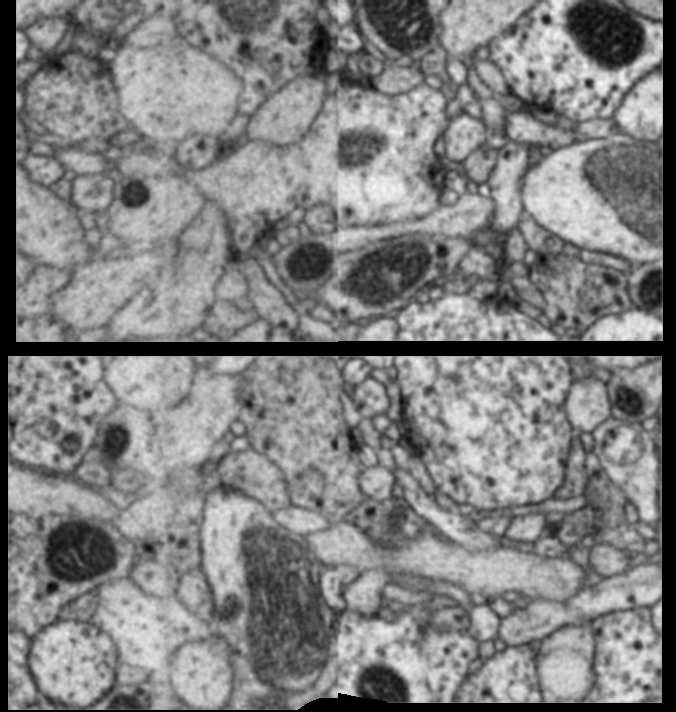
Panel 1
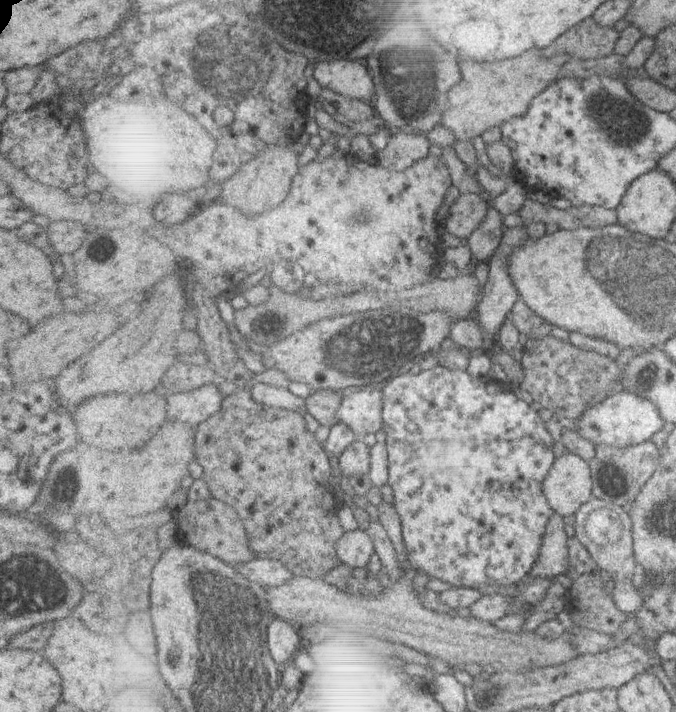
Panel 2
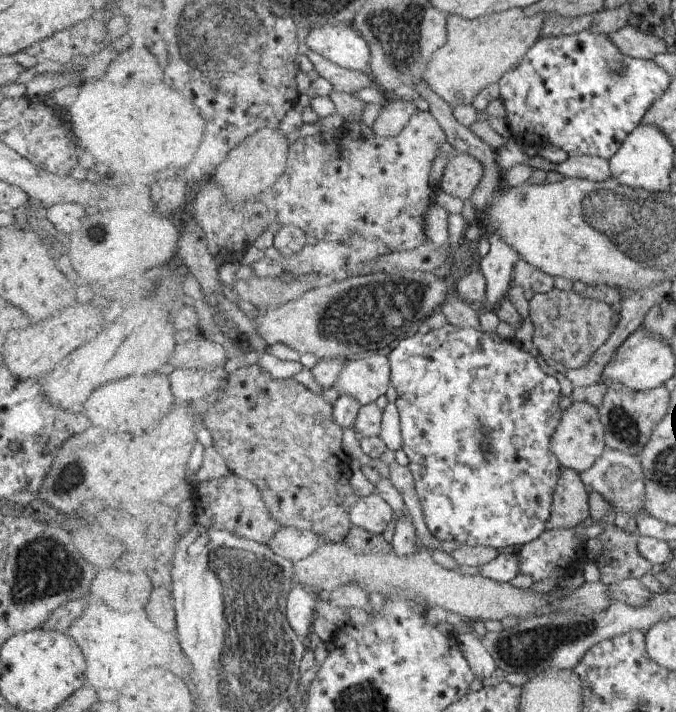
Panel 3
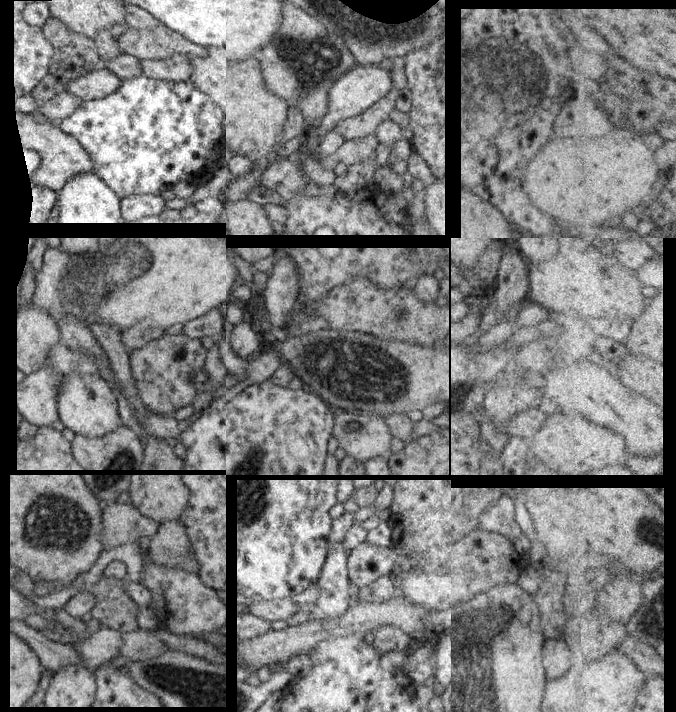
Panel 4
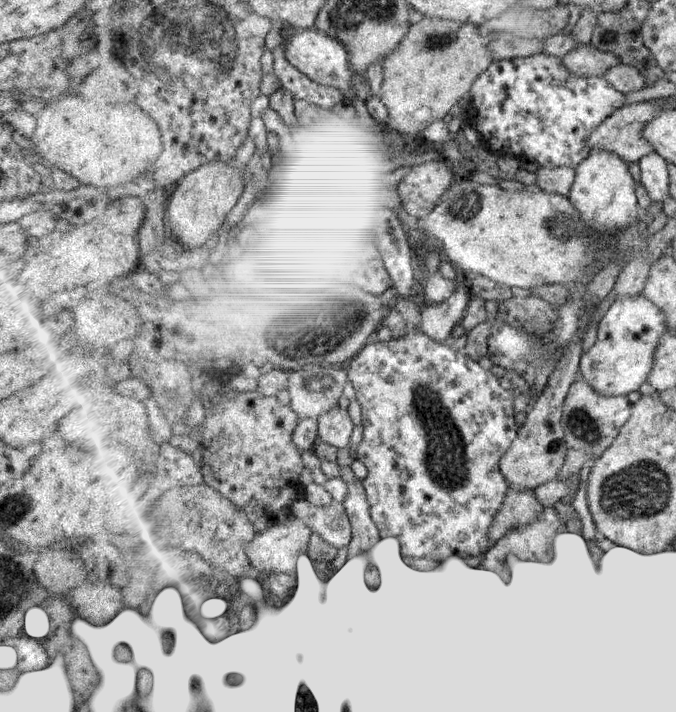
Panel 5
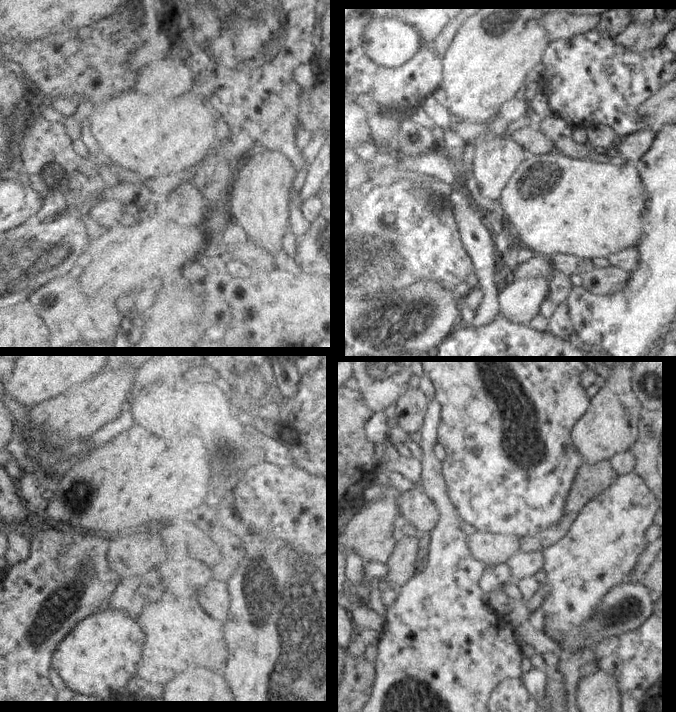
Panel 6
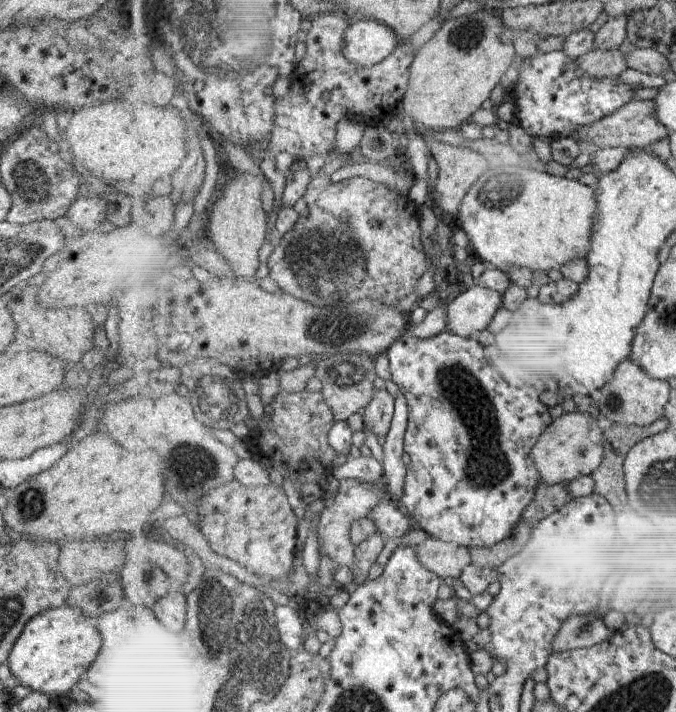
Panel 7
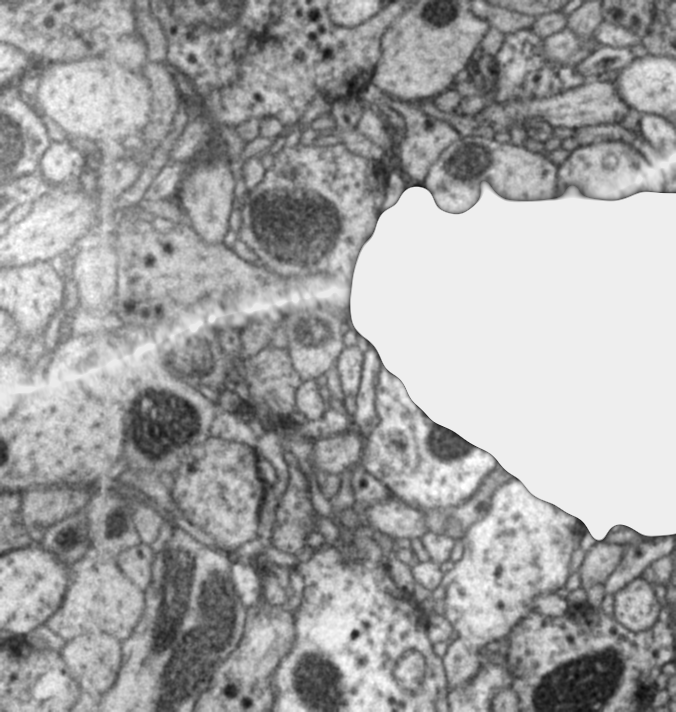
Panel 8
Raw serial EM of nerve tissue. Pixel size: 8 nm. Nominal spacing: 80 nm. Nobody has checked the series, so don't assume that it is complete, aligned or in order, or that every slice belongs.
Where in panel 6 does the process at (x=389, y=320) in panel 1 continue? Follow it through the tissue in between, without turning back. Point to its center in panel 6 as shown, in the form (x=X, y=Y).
(x=383, y=376)

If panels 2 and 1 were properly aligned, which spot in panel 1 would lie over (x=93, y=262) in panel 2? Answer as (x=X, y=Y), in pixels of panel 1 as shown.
(x=124, y=214)

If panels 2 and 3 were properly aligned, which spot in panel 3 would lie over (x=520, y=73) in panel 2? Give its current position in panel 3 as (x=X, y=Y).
(x=509, y=29)

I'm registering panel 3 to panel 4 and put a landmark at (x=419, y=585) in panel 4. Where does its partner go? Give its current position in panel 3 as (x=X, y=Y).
(x=320, y=536)

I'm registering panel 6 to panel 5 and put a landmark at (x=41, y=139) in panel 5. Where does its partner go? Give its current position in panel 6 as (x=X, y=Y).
(x=98, y=132)

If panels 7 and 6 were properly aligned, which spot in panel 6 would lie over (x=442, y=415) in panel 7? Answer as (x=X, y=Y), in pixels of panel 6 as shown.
(x=475, y=404)

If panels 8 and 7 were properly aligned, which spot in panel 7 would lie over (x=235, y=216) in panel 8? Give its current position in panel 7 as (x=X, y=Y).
(x=268, y=256)

